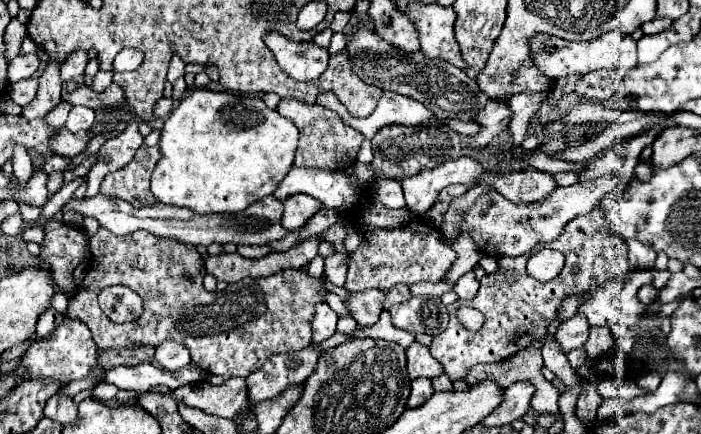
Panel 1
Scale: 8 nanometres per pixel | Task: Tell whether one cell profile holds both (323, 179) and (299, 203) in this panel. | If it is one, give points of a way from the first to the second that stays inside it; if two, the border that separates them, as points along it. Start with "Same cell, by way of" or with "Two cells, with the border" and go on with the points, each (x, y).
Two cells, with the border (282, 201), (284, 201), (286, 198), (289, 198), (290, 196), (294, 196), (294, 194), (308, 194), (309, 197), (319, 200), (323, 204), (323, 208)

